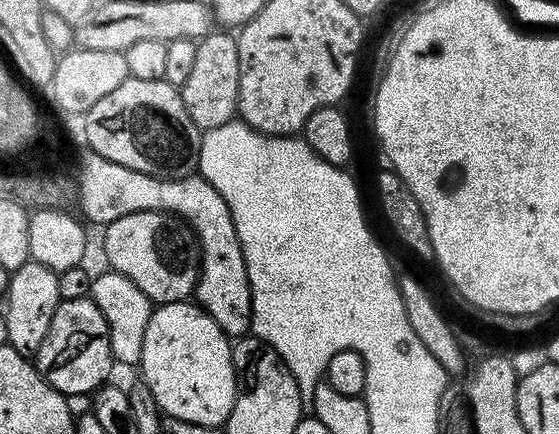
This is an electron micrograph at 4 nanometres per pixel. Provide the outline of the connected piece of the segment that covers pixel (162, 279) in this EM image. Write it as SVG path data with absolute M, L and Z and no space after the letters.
M139 211L126 217L118 217L107 224L104 231L104 255L108 258L107 266L113 271L130 277L142 293L152 300L153 304L183 303L195 292L196 281L200 278L200 245L192 228L181 220L163 211Z

